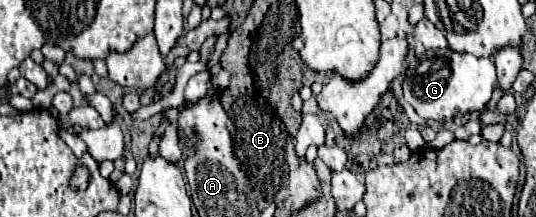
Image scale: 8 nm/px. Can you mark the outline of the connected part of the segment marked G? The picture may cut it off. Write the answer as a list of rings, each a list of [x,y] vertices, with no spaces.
[[[428,49],[418,55],[406,71],[404,99],[414,111],[432,121],[450,121],[458,113],[482,111],[496,87],[494,61],[488,57],[474,57],[468,53],[454,53],[450,49]]]

